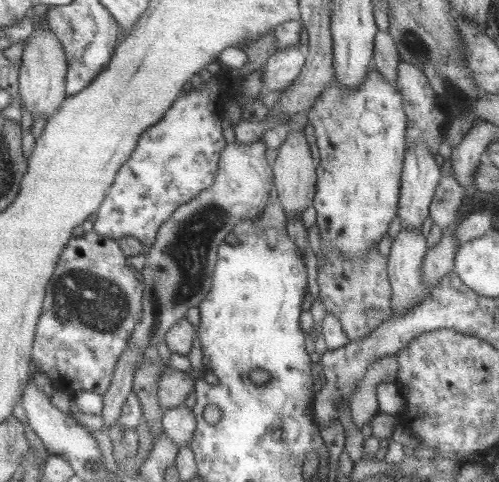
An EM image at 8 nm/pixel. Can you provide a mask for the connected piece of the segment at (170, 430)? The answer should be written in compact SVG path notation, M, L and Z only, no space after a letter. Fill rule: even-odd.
M189 406L169 409L166 411L163 427L169 439L173 439L178 446L191 445L198 432L198 417L194 409Z

